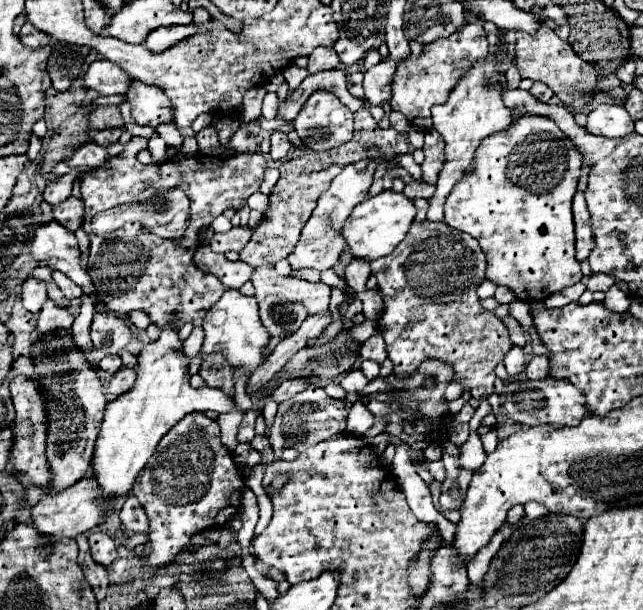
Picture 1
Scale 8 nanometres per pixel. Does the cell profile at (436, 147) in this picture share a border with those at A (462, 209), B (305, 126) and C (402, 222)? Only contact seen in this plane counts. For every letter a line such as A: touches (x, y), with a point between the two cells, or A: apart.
A: apart
B: apart
C: apart

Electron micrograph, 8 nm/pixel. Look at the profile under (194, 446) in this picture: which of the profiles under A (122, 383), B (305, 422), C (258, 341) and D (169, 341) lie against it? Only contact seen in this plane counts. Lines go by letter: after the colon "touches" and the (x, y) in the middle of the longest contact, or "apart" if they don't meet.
A: apart
B: apart
C: apart
D: touches (159, 442)

